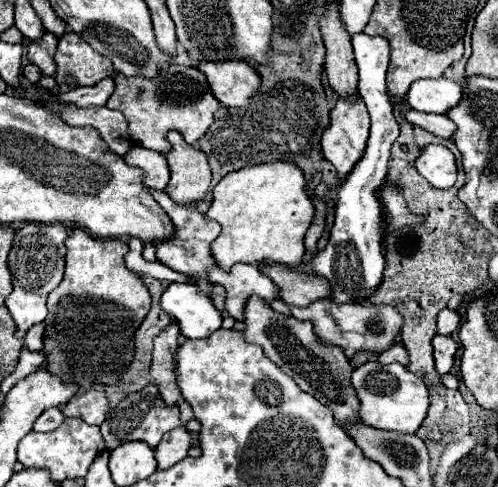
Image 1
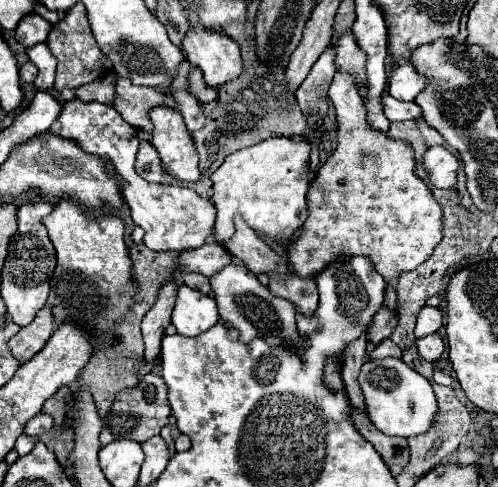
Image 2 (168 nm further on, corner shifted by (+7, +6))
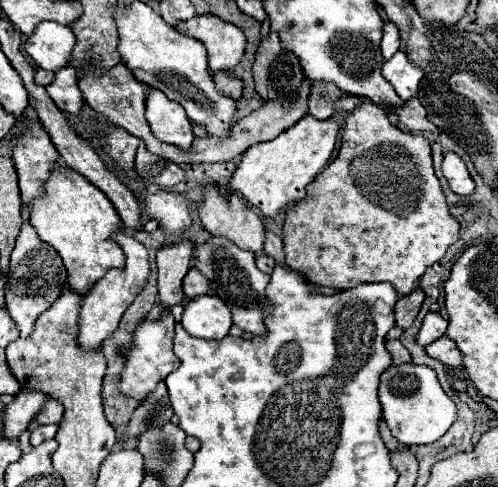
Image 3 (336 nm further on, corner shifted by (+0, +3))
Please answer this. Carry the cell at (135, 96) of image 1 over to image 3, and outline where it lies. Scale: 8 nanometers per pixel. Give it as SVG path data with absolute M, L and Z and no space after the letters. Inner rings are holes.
M214 72L214 80L216 80L216 88L220 88L220 92L224 92L226 96L232 96L234 100L242 96L244 82L232 72Z

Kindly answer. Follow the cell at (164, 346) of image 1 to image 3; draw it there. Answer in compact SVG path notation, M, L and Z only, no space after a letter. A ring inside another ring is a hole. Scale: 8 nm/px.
M188 238L178 244L166 244L156 252L158 294L164 308L172 308L174 304L184 300L182 280L190 268L192 250L194 250L194 242Z

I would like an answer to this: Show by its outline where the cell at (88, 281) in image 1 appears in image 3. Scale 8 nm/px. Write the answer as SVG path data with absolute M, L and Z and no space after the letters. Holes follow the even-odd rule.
M58 160L58 164L50 170L50 178L44 184L44 196L32 200L30 224L40 234L40 240L44 240L46 244L52 244L52 248L60 254L60 258L68 270L68 288L72 288L78 294L88 294L90 286L96 280L100 280L106 270L124 266L126 258L122 254L122 248L112 240L112 232L120 230L120 224L122 224L118 212L114 210L112 202L106 198L106 194L100 188L96 188L90 180L86 180L76 170L68 168L62 160Z

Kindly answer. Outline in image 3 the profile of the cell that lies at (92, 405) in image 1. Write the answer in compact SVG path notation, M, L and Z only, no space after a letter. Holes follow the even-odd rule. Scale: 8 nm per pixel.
M48 400L48 404L42 406L42 410L36 414L34 422L36 424L58 424L62 420L64 408L58 404L58 400Z

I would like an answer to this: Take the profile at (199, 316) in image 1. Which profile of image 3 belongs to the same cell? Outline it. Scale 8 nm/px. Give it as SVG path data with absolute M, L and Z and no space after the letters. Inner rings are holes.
M204 294L188 300L182 316L182 326L196 338L222 340L232 326L232 314L218 296Z

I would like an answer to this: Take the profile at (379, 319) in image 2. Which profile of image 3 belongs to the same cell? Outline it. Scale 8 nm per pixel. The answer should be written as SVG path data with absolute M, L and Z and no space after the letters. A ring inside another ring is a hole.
M414 288L410 294L400 296L396 302L396 326L400 328L410 328L410 324L414 322L414 318L420 312L420 306L424 302L424 292L420 288Z

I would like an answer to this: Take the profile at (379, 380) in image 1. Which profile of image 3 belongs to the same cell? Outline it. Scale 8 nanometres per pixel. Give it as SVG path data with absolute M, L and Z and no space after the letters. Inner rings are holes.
M390 366L380 376L380 402L392 436L406 446L432 444L434 440L440 440L458 418L456 404L446 396L436 378L436 372L428 366Z

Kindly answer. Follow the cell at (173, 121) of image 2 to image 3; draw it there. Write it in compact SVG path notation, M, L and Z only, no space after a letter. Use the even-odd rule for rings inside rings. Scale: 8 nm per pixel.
M152 88L146 96L146 120L158 140L170 142L184 150L192 146L192 124L184 108L168 100L168 96L156 88Z

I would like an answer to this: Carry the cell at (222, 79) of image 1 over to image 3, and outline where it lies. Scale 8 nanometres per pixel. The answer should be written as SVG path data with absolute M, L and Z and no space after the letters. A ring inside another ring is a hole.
M202 14L190 20L182 20L176 24L176 28L186 36L204 42L208 52L208 68L212 72L230 70L244 56L246 36L242 34L242 30L214 14Z

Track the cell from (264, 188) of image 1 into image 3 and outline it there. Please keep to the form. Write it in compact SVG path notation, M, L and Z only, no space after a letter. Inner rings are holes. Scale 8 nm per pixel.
M310 114L302 116L274 140L256 144L242 154L242 162L230 178L228 194L238 192L264 216L276 216L280 210L306 196L306 186L326 168L332 156L338 130L340 124L336 120L316 120Z

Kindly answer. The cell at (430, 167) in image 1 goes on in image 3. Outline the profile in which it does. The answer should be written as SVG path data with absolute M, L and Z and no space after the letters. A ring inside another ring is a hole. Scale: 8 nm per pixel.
M446 152L444 162L442 162L442 174L448 180L452 192L462 194L462 196L468 196L474 192L474 180L470 178L468 168L458 154Z

